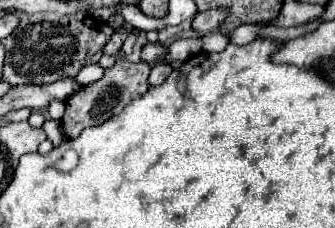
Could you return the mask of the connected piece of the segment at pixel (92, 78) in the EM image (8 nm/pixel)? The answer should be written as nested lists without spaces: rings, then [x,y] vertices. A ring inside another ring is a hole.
[[[95,63],[84,66],[75,79],[81,86],[86,86],[99,80],[103,75],[104,69],[100,66],[100,64]]]

